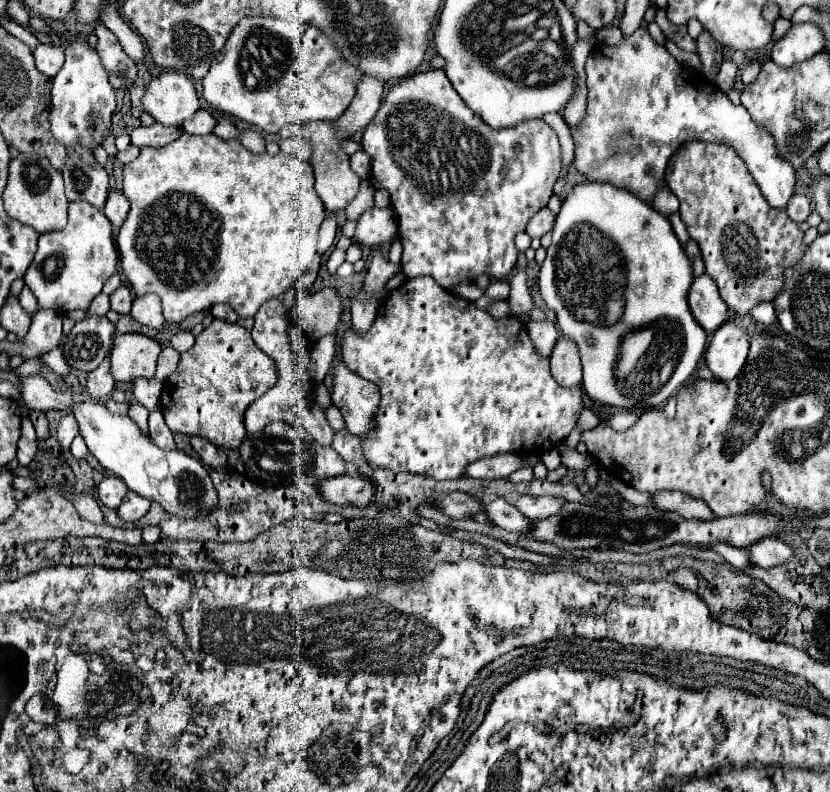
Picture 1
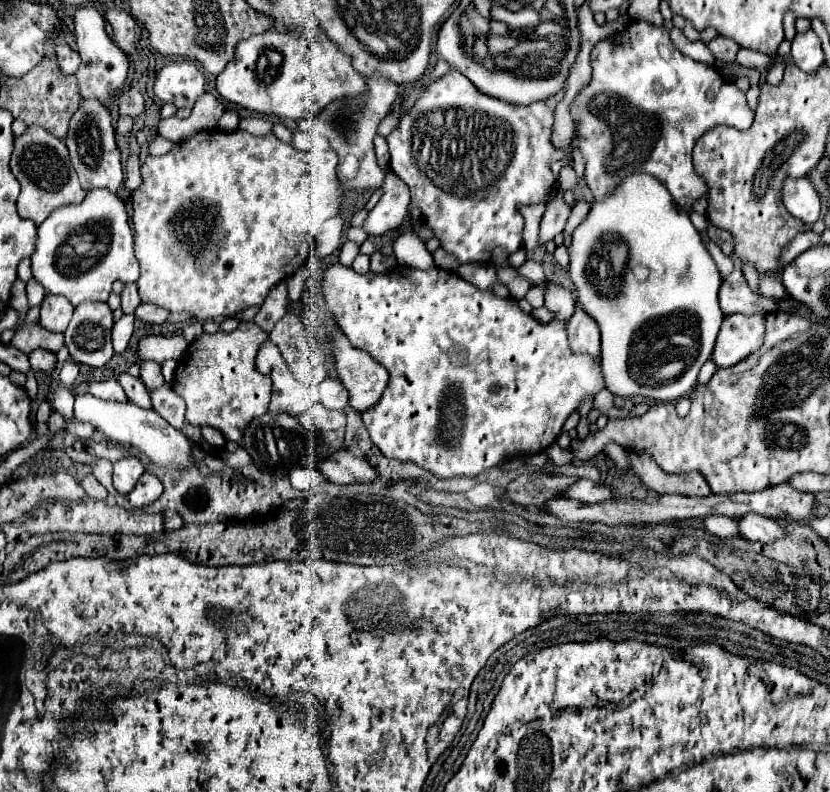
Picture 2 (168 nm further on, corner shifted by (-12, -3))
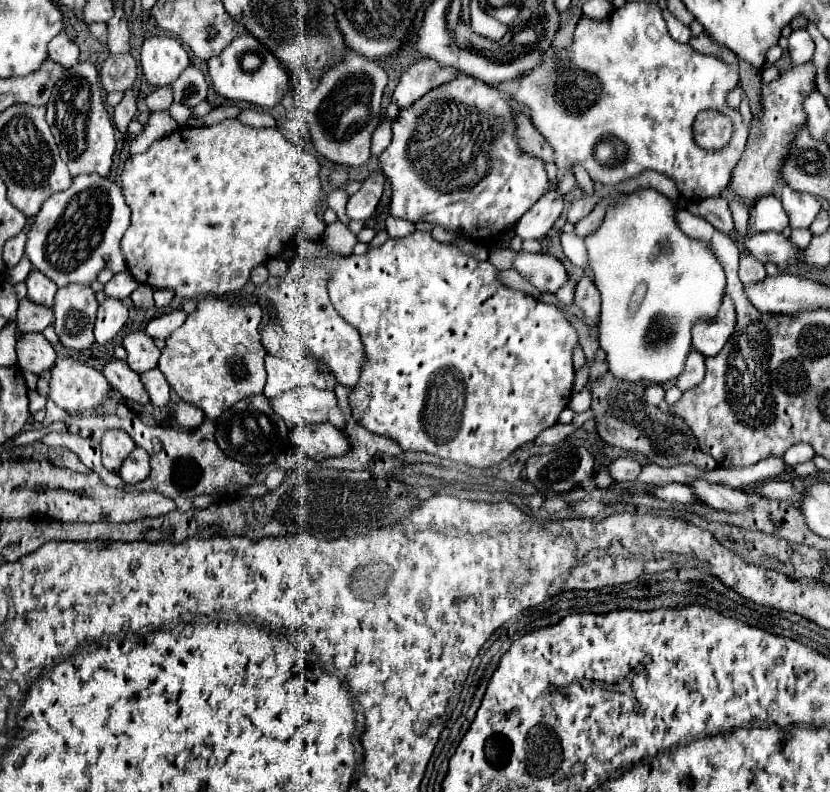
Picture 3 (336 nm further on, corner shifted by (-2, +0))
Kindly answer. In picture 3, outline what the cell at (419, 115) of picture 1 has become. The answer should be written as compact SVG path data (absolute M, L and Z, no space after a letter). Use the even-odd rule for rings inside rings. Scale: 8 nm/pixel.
M464 74L430 90L410 108L398 112L392 124L392 140L380 156L380 166L392 184L390 214L394 218L430 222L432 226L482 244L494 242L484 240L486 236L496 234L496 238L500 238L500 234L512 228L516 220L522 218L522 212L538 202L550 188L544 162L518 148L514 98Z

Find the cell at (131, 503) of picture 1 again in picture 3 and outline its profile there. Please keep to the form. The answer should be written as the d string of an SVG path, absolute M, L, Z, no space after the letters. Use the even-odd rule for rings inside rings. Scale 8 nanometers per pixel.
M136 448L128 458L126 464L122 464L122 468L118 470L118 474L122 476L122 480L126 484L138 484L142 480L148 478L150 474L150 460L148 454L142 448Z

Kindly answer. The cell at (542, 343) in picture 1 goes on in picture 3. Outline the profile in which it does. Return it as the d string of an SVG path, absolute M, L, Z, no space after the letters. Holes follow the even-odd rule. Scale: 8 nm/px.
M518 252L514 268L524 276L528 282L532 282L540 292L556 294L568 280L564 264L548 254L528 254Z

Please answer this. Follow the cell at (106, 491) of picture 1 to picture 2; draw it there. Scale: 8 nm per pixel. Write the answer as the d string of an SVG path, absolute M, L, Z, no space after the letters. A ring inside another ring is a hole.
M126 455L114 463L114 487L118 493L128 495L144 473L144 463L136 455Z

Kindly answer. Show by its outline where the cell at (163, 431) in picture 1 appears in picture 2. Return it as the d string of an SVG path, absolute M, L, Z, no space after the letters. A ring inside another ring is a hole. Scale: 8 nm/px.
M164 383L164 387L158 387L156 391L152 391L152 409L166 419L172 427L182 429L184 425L184 399L180 399L180 395L176 395L172 391L170 383Z

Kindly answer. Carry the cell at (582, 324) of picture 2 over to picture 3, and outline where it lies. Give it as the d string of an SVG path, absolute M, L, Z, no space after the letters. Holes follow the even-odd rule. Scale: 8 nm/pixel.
M582 276L582 280L576 284L576 292L574 292L574 304L584 312L584 318L590 324L598 322L598 314L600 314L600 296L598 290L594 288L590 276Z

